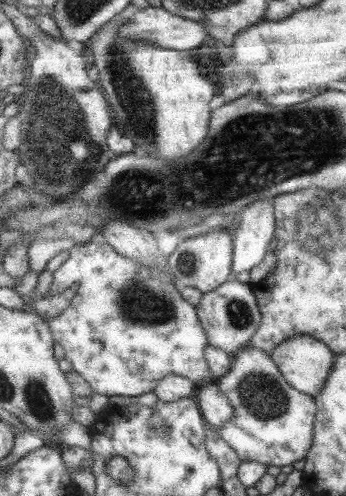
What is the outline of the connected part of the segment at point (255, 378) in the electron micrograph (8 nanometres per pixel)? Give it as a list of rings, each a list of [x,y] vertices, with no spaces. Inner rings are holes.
[[[251,344],[244,347],[236,354],[232,370],[219,378],[218,383],[236,408],[234,419],[218,429],[226,441],[240,453],[242,460],[282,467],[292,466],[302,458],[307,459],[316,438],[319,412],[317,398],[292,386],[270,353],[258,347],[252,347]]]

